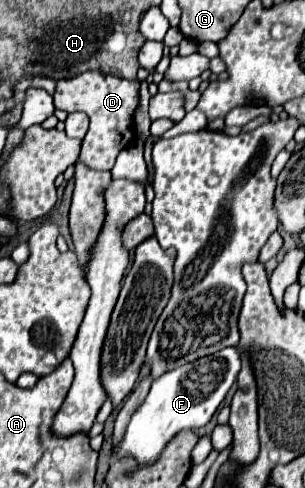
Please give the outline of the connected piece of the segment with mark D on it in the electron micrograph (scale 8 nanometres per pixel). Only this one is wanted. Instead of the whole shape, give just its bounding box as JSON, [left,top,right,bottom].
[54,71,138,167]

